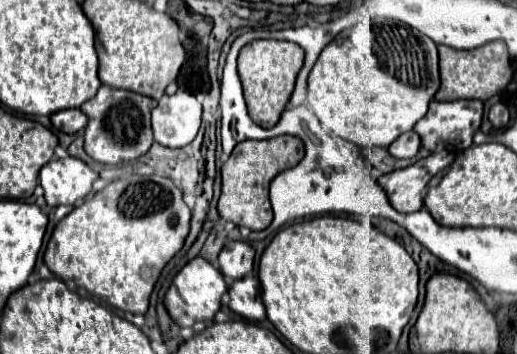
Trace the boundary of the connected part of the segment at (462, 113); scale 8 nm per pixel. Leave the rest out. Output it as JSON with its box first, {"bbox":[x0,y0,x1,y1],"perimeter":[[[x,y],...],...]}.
{"bbox":[414,100,484,152],"perimeter":[[[454,100],[454,102],[430,102],[430,110],[418,126],[414,126],[414,132],[422,138],[422,146],[430,152],[434,152],[438,146],[444,146],[452,152],[466,150],[472,144],[474,132],[482,124],[482,114],[484,114],[484,104],[480,100]]]}

